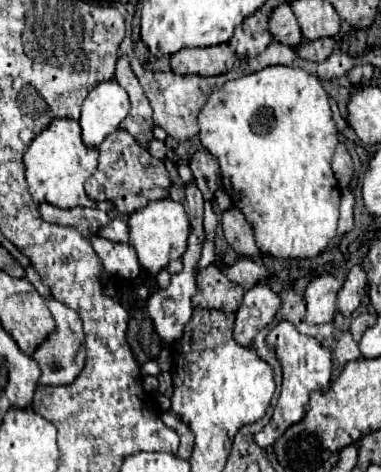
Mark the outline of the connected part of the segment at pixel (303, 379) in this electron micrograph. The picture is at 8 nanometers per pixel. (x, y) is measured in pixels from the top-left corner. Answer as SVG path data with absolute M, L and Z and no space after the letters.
M280 321L266 335L266 343L268 343L268 347L272 347L272 351L276 353L276 359L282 365L282 389L280 389L280 397L274 407L274 415L272 415L270 423L260 433L254 435L254 441L262 449L270 447L290 425L298 423L304 417L304 409L308 405L308 395L312 391L326 393L330 389L333 370L330 351L326 347L322 347L314 337L298 333L298 329L288 321Z

